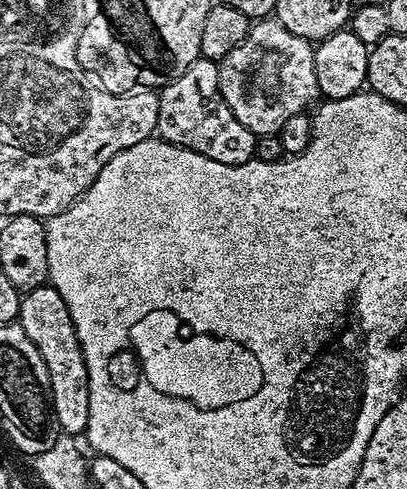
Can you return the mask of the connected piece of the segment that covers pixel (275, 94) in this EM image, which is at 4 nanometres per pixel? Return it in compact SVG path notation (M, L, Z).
M261 18L250 27L249 33L243 38L243 42L239 46L235 46L235 50L231 50L231 54L227 54L219 61L219 90L223 94L223 98L227 102L227 106L231 110L231 114L235 114L235 118L239 118L239 122L243 122L243 126L247 126L247 130L251 130L254 136L272 136L280 133L283 122L295 118L295 114L305 112L308 104L313 99L318 99L319 93L317 83L315 82L315 58L313 57L314 45L310 41L299 38L299 34L291 34L291 30L287 30L287 26L283 26L276 18Z

